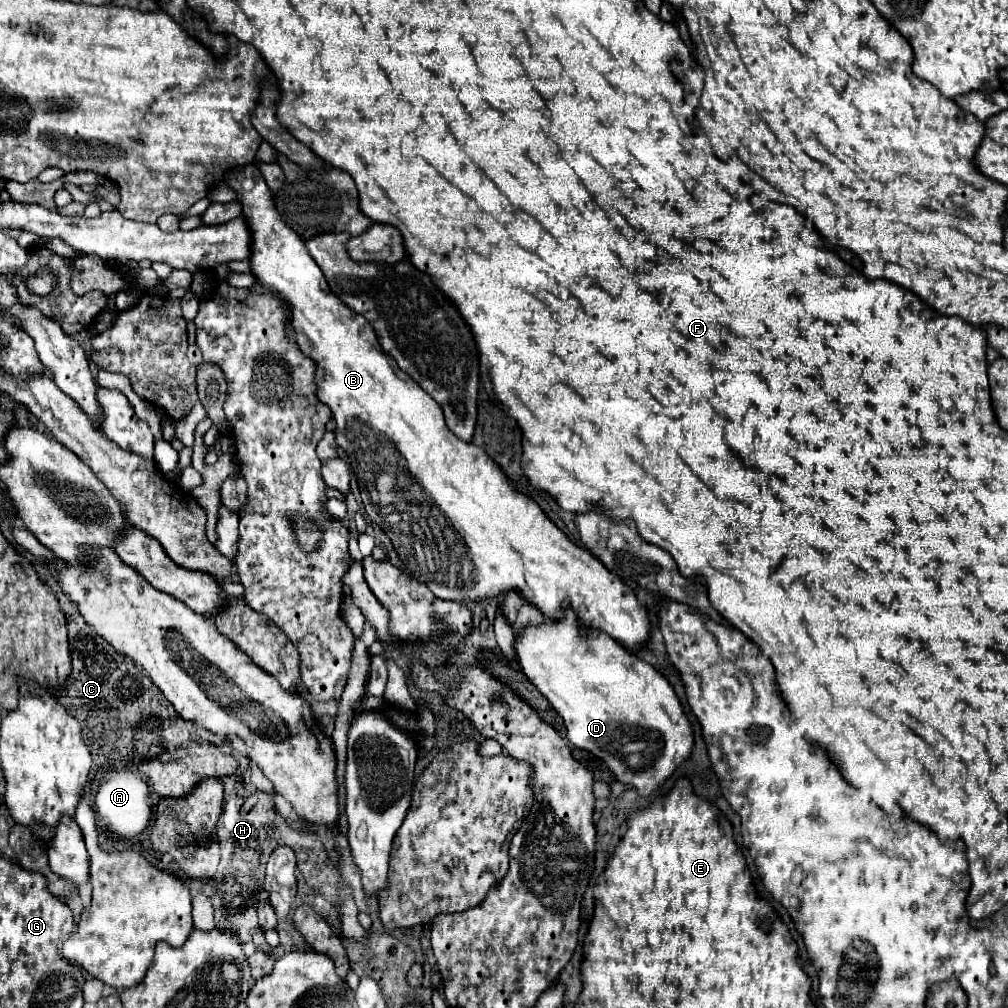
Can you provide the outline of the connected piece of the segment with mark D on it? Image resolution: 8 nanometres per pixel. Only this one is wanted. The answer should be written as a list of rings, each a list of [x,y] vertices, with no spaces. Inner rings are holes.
[[[572,611],[562,621],[548,621],[538,627],[526,627],[516,639],[516,655],[526,677],[550,701],[564,719],[566,735],[572,745],[600,757],[618,777],[632,785],[640,797],[652,795],[694,749],[694,731],[672,685],[646,661],[626,651],[618,641],[580,627]]]

